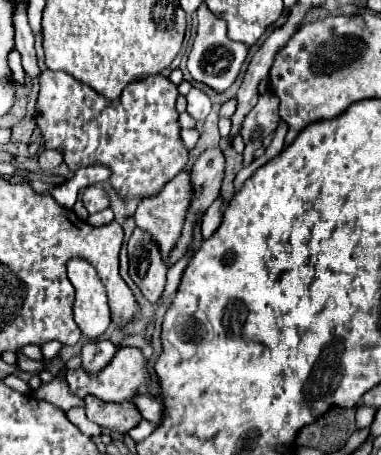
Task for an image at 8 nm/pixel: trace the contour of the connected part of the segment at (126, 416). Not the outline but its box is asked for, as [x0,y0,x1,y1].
[85,396,141,432]

